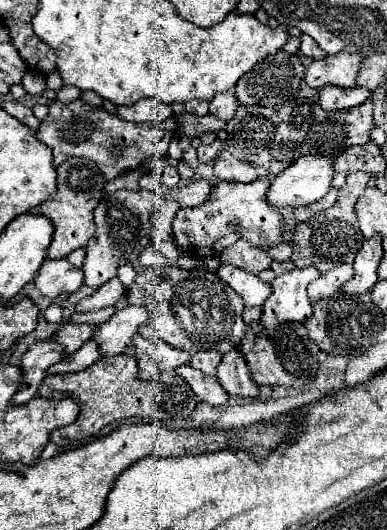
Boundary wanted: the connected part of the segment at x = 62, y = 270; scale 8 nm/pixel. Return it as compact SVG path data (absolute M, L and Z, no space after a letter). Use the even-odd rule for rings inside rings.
M46 258L34 280L42 296L56 298L62 292L76 292L82 286L82 270L64 260Z

